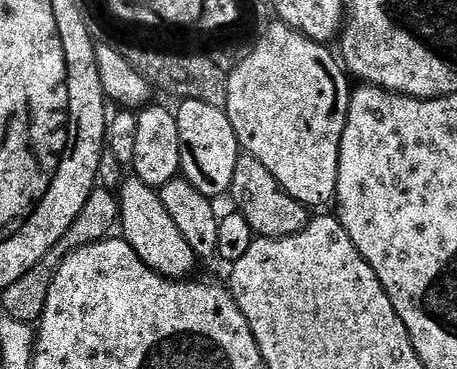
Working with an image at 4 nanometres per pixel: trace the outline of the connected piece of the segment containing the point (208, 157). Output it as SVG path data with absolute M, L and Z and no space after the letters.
M184 100L177 104L175 116L179 131L181 161L179 172L202 195L213 199L227 194L232 187L234 167L238 167L238 159L242 150L237 133L225 110L213 107L201 100Z

